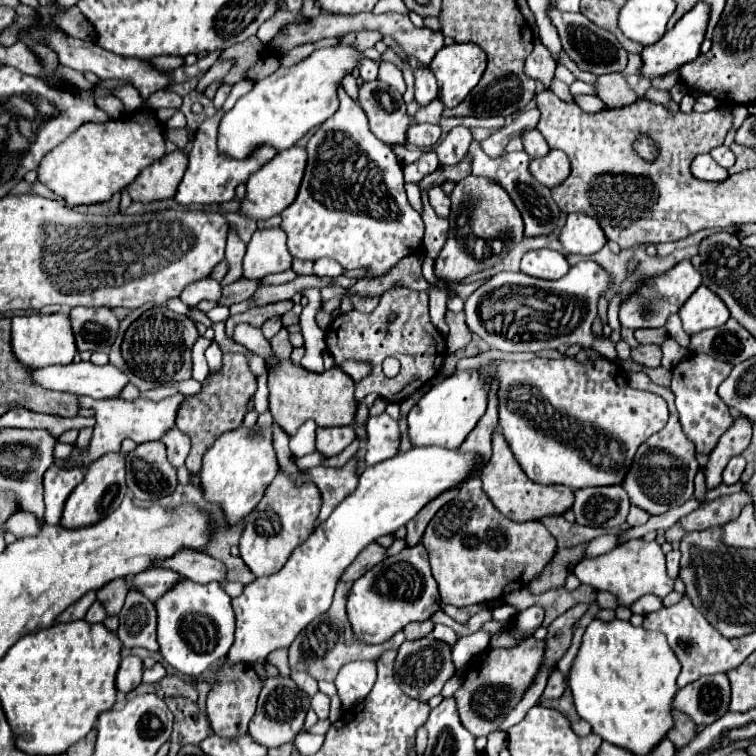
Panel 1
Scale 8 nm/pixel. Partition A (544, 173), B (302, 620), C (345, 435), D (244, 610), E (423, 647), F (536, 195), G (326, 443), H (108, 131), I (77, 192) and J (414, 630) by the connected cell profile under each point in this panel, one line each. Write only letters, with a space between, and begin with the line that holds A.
A
B D
C G
E
F
H I
J

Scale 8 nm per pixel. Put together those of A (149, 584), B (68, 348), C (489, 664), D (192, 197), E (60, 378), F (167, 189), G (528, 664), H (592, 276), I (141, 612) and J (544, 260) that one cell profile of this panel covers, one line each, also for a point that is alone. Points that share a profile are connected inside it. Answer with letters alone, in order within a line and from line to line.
A
B
C G
D
E
F
H
I
J

